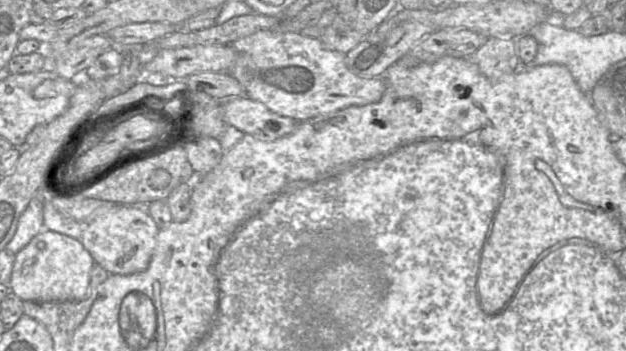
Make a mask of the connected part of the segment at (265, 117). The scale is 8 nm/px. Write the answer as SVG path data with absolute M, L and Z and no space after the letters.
M248 97L230 98L224 105L224 121L264 142L272 142L291 134L299 121L281 116L264 104Z

